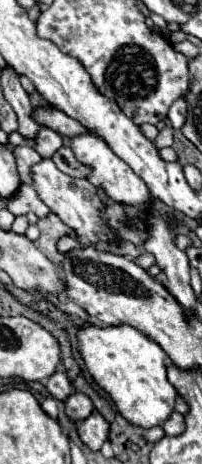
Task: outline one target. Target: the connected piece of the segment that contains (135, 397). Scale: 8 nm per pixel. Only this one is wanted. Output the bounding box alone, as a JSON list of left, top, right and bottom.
[79,324,177,428]

